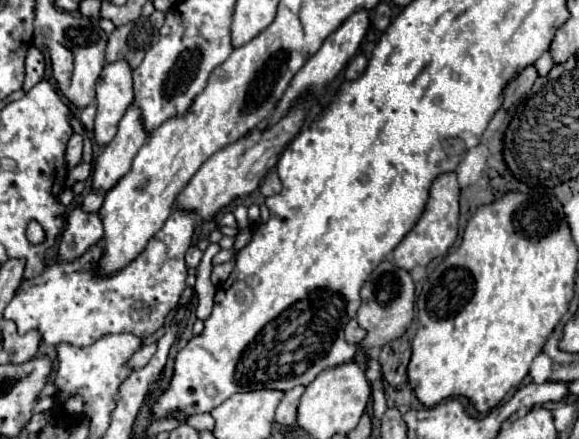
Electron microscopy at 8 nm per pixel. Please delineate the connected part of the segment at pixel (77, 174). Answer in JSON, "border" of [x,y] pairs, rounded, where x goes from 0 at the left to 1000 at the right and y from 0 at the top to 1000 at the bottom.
{"border":[[[140,369],[135,378],[117,390],[114,405],[114,426],[124,424],[135,412],[149,412],[159,396],[159,376],[154,371]]]}

